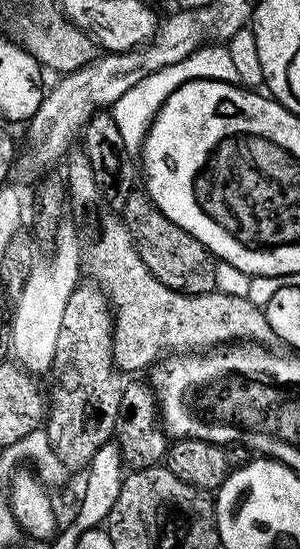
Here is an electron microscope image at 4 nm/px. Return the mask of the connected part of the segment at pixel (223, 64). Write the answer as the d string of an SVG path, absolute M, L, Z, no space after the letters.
M204 44L198 50L192 52L187 59L153 72L151 76L146 76L139 84L135 84L129 92L125 92L115 102L114 106L110 107L109 112L115 117L115 123L121 132L121 140L125 144L127 151L135 152L142 147L143 141L147 138L147 129L151 127L155 114L163 107L163 101L174 90L181 88L181 84L201 80L202 78L214 82L238 83L239 77L233 65L233 60L229 60L226 45Z

